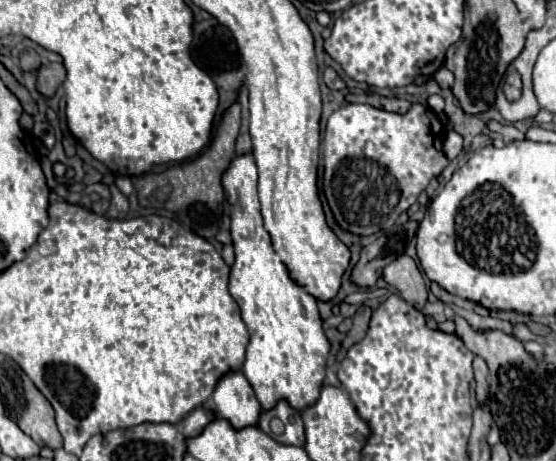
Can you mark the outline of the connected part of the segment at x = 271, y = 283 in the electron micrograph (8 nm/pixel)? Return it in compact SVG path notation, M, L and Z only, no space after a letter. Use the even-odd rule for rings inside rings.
M252 153L236 155L222 173L222 187L230 203L230 235L236 253L230 271L230 295L240 305L242 321L250 331L242 373L254 387L262 409L272 409L276 401L286 399L294 409L302 411L318 399L330 341L322 327L318 301L292 279L288 267L272 247L272 239L260 215L256 183L258 171Z

